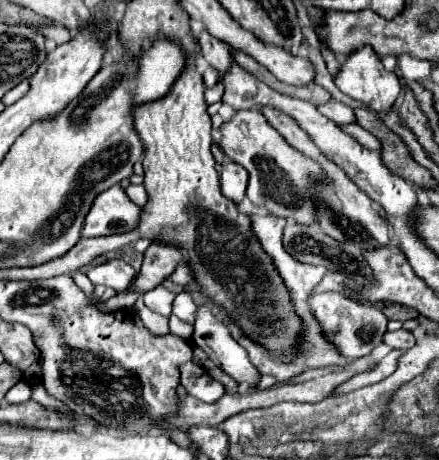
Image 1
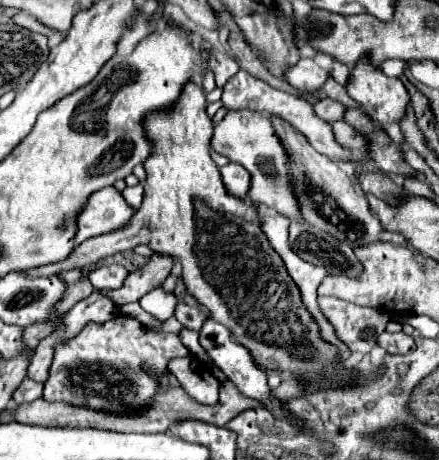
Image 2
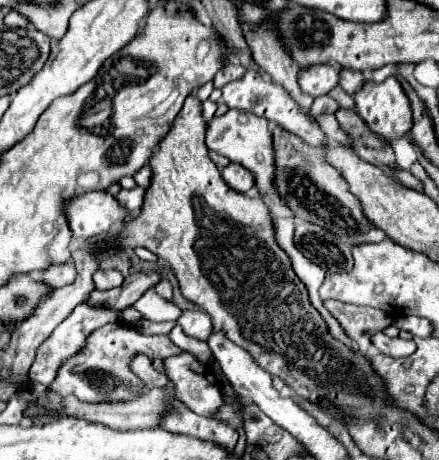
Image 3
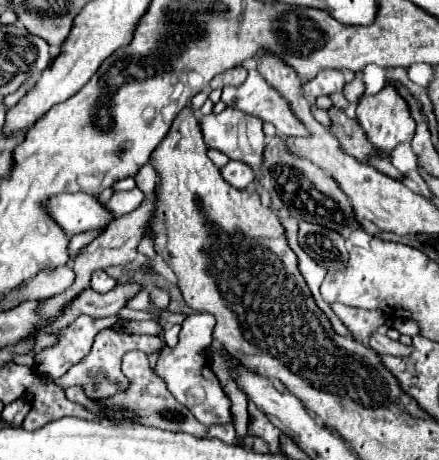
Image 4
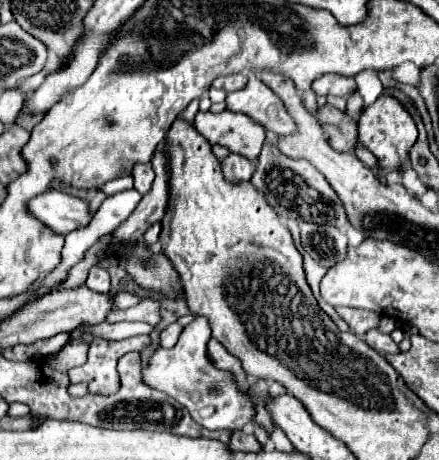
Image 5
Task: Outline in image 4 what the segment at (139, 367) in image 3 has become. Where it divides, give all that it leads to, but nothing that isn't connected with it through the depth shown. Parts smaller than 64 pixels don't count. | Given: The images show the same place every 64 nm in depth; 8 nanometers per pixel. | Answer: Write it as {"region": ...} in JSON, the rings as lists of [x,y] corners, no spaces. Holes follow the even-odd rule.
{"region":[[[140,350],[128,352],[122,362],[122,372],[130,378],[128,390],[120,392],[120,396],[102,400],[102,404],[106,404],[112,410],[116,420],[138,418],[138,424],[144,424],[144,426],[154,426],[154,428],[172,430],[172,432],[186,432],[186,434],[194,434],[198,438],[218,438],[226,444],[236,444],[236,432],[234,432],[232,424],[214,424],[214,426],[200,424],[192,416],[192,412],[188,412],[188,408],[184,408],[180,402],[176,402],[174,396],[168,392],[164,380],[160,376],[156,376],[156,372],[150,368],[148,356],[144,352],[140,352]]]}

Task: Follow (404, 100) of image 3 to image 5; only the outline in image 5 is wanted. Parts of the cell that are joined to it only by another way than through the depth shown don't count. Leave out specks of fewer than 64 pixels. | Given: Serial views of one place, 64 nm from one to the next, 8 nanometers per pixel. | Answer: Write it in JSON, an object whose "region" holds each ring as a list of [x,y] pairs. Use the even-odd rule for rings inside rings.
{"region":[[[390,94],[378,96],[376,102],[368,104],[362,108],[360,120],[358,120],[358,132],[360,132],[360,142],[364,148],[368,148],[380,162],[378,176],[382,182],[386,182],[386,176],[390,172],[396,172],[400,162],[408,156],[408,150],[416,142],[418,130],[412,120],[412,116],[406,112],[406,108]]]}

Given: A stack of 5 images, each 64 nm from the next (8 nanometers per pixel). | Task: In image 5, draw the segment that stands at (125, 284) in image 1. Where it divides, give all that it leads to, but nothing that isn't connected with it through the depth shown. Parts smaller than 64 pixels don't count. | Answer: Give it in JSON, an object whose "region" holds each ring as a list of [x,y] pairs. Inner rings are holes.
{"region":[[[90,268],[88,278],[86,278],[86,286],[94,292],[110,292],[110,276],[104,268]]]}

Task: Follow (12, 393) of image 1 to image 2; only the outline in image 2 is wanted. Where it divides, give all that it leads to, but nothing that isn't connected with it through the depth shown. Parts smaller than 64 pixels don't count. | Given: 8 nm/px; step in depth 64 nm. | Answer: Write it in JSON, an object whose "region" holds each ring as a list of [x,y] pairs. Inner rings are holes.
{"region":[[[24,378],[24,382],[12,394],[12,400],[16,404],[22,404],[22,402],[32,402],[32,400],[36,400],[40,396],[42,396],[42,384],[38,384],[38,382],[30,380],[30,378]]]}

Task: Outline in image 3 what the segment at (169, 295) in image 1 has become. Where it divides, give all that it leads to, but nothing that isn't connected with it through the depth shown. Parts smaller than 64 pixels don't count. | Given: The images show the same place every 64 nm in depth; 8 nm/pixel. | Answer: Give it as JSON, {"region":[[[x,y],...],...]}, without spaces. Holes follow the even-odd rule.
{"region":[[[148,290],[136,304],[134,308],[138,308],[148,320],[152,322],[166,322],[166,320],[176,320],[180,316],[180,308],[172,302],[162,298],[156,290]]]}

